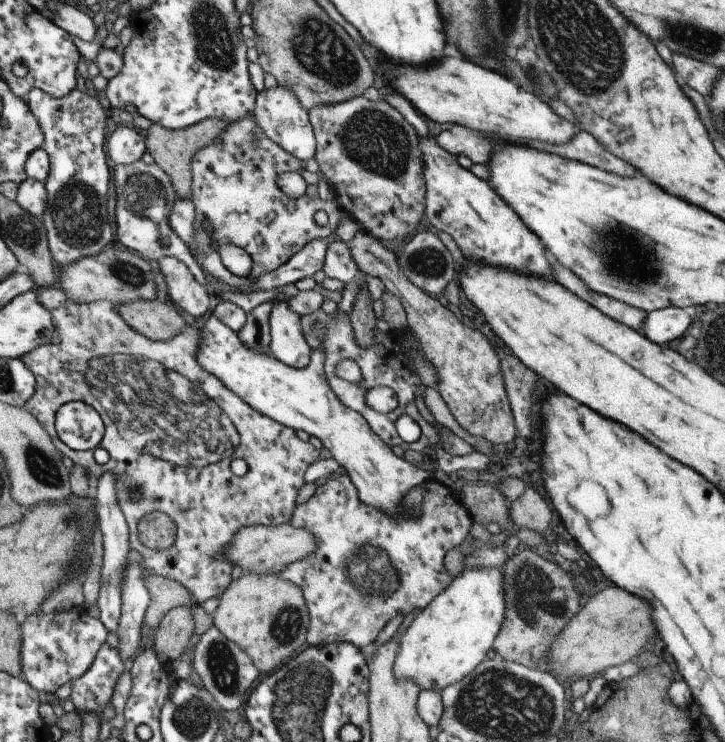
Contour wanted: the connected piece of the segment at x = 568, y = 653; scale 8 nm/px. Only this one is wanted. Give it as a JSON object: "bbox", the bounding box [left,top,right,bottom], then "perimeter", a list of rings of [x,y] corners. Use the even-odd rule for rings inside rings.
{"bbox":[546,586,656,684],"perimeter":[[[618,586],[604,588],[602,592],[590,593],[584,597],[580,610],[568,624],[556,634],[546,660],[548,674],[565,684],[592,674],[603,675],[608,668],[634,660],[648,640],[656,634],[652,626],[652,604],[648,600],[636,598]]]}

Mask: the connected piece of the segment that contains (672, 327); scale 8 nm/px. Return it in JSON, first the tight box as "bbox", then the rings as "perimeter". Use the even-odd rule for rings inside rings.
{"bbox":[642,308,692,344],"perimeter":[[[666,308],[648,312],[642,324],[642,332],[648,340],[656,344],[668,344],[672,340],[682,338],[682,334],[690,328],[692,318],[682,308]]]}

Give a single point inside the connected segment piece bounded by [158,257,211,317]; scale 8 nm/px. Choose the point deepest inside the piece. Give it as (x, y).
(187, 293)

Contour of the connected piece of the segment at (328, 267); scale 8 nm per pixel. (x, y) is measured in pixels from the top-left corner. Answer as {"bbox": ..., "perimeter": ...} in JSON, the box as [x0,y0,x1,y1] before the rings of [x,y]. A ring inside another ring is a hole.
{"bbox":[323,241,358,283],"perimeter":[[[335,241],[327,246],[323,271],[327,278],[336,278],[344,283],[349,283],[358,277],[356,263],[344,241]]]}

